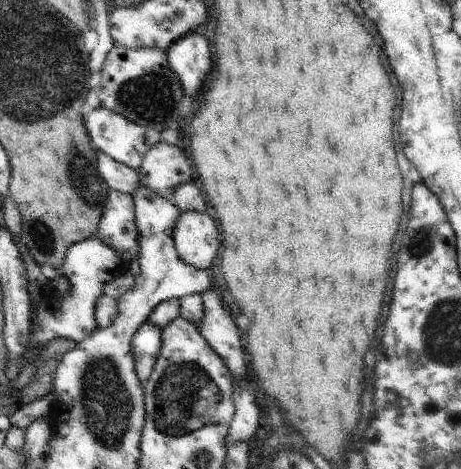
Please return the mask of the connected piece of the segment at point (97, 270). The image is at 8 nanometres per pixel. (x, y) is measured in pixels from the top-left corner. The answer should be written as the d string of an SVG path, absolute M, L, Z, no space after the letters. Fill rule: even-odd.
M92 237L72 245L66 251L64 265L62 266L63 275L70 280L71 290L65 298L58 300L55 297L55 292L49 285L47 286L46 294L40 301L37 313L31 314L31 316L36 315L38 321L32 324L31 320L29 345L27 351L23 354L21 367L27 360L36 361L41 352L41 347L45 346L51 339L66 338L78 343L92 336L94 331L99 328L95 313L98 300L104 294L104 285L127 272L128 263L130 263L130 259L126 253L107 244L102 238ZM31 339L35 341L32 344L30 344Z

